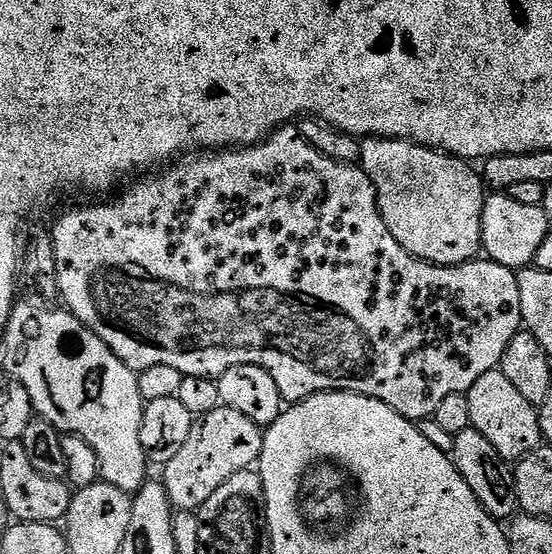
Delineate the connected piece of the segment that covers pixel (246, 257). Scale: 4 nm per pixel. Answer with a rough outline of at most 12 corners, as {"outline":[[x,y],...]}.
{"outline":[[298,125],[49,230],[131,370],[265,368],[410,422],[516,271],[435,266]]}

